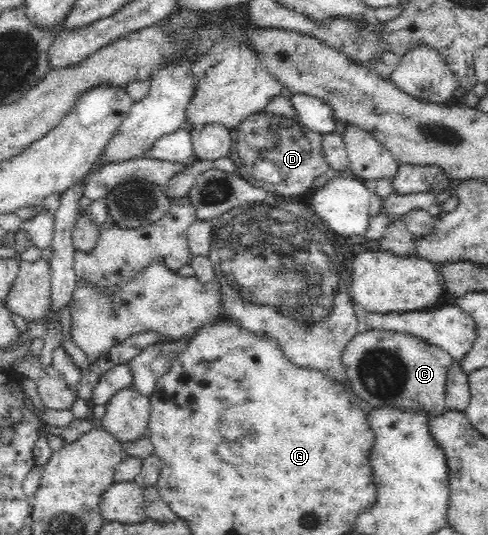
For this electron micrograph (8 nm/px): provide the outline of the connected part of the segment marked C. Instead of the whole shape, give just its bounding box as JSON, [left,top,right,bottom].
[341,330,454,417]

